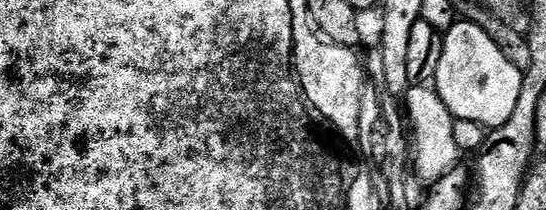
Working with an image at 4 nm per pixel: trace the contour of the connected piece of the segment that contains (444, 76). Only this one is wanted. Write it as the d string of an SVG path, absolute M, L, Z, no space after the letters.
M457 21L449 31L443 32L442 61L438 61L438 73L434 80L434 88L440 94L443 110L449 111L453 119L474 121L486 129L495 129L506 125L514 114L514 105L518 105L518 93L522 89L523 74L502 54L502 49L494 45L491 37L476 23Z

